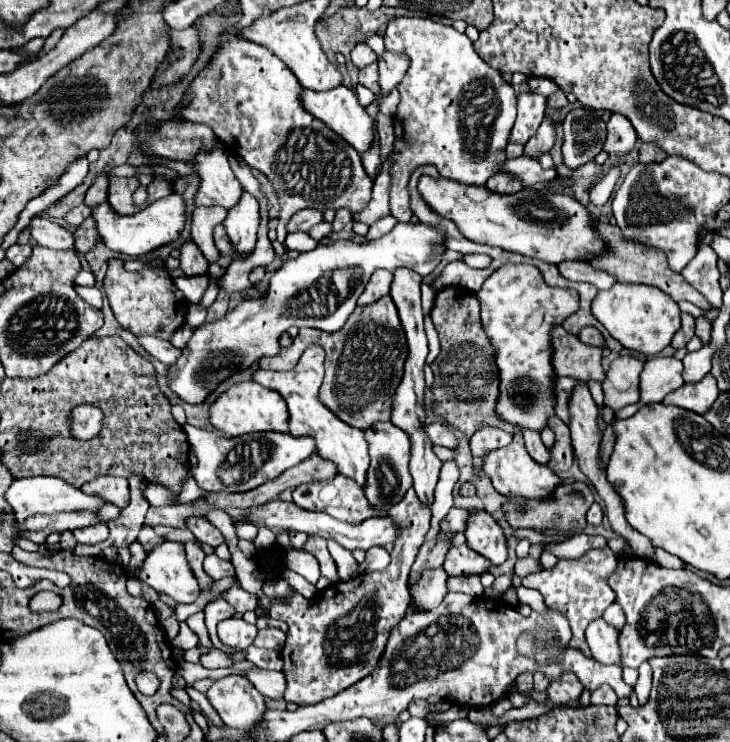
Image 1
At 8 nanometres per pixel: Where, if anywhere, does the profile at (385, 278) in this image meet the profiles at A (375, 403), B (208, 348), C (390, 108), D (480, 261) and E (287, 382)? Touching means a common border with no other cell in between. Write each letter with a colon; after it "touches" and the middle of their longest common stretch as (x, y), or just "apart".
A: touches (373, 301)
B: touches (370, 278)
C: apart
D: apart
E: apart

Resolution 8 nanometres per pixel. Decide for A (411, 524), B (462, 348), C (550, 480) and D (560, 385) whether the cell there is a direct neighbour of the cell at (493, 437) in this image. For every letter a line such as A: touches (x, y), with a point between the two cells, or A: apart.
A: apart
B: touches (492, 425)
C: touches (495, 449)
D: apart

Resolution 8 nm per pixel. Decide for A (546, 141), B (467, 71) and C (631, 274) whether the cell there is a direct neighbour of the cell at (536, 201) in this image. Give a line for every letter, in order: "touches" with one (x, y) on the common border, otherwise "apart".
A: apart
B: touches (462, 181)
C: touches (604, 249)

